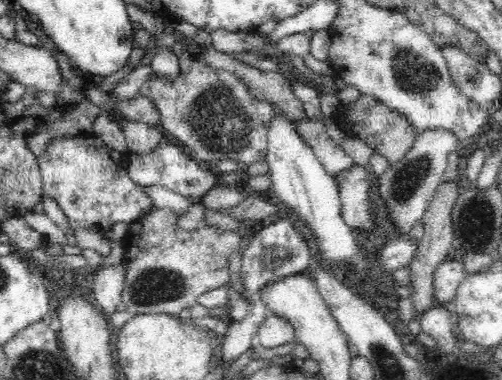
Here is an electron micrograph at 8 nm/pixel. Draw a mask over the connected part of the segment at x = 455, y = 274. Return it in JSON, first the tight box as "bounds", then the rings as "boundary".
{"bounds":[434,257,467,307],"boundary":[[[460,257],[439,264],[434,275],[434,297],[441,307],[455,299],[459,285],[467,276]]]}

